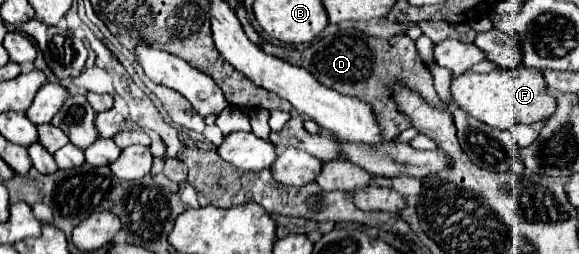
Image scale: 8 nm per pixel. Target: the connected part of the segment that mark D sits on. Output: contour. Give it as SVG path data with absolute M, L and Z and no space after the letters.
M343 27L343 29L337 29L335 33L323 33L321 37L315 39L311 47L303 51L297 51L293 47L287 47L287 49L275 47L271 43L263 43L263 51L283 61L289 61L291 65L299 65L311 71L311 75L315 75L319 83L339 91L341 95L351 95L351 97L363 99L365 103L371 103L371 107L375 109L375 115L379 115L379 123L383 123L383 135L387 135L387 139L395 139L401 131L411 127L409 117L401 115L395 107L395 101L391 99L389 87L393 83L401 81L409 89L415 89L431 105L437 105L441 101L433 89L433 77L417 53L415 41L409 39L407 35L377 39L353 27Z

